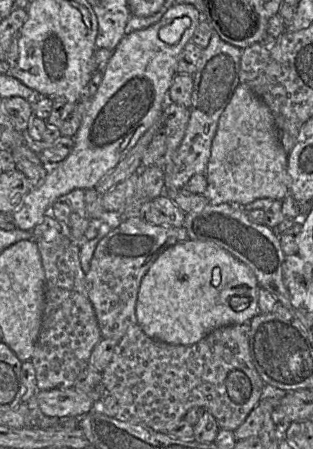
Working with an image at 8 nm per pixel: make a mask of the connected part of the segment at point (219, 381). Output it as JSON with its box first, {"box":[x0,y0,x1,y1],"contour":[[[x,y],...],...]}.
{"box":[101,322,265,432],"contour":[[[249,322],[217,328],[207,334],[202,340],[192,345],[172,345],[161,341],[153,340],[148,337],[141,327],[136,323],[129,327],[127,332],[117,344],[111,361],[101,372],[102,382],[105,387],[105,393],[111,394],[118,404],[118,413],[114,416],[126,422],[138,424],[142,427],[148,427],[156,432],[166,432],[173,429],[179,420],[184,418],[186,412],[192,407],[201,407],[213,415],[220,429],[234,431],[247,418],[251,410],[258,404],[262,397],[265,383],[258,374],[250,355],[250,326]]]}

